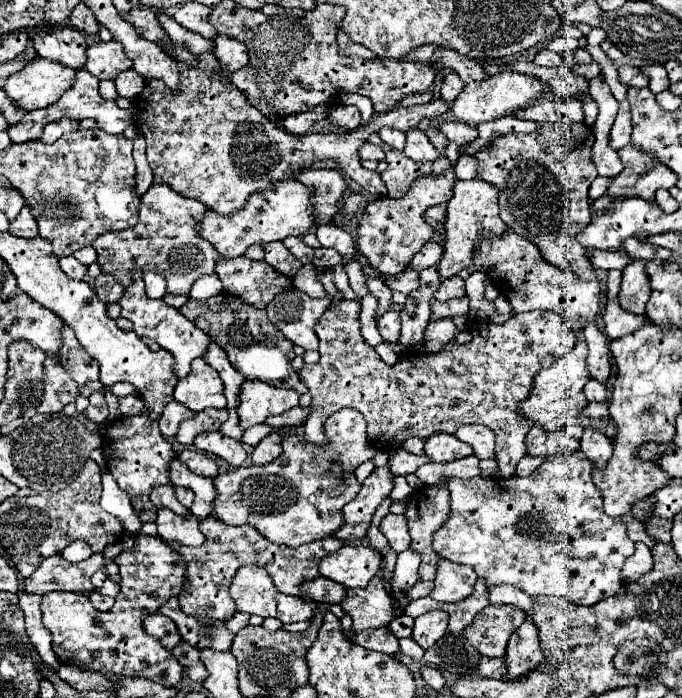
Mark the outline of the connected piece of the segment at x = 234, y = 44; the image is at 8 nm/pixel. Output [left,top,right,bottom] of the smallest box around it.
[214,35,248,73]

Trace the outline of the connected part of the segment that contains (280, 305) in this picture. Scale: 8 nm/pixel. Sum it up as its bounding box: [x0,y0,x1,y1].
[268,289,328,349]

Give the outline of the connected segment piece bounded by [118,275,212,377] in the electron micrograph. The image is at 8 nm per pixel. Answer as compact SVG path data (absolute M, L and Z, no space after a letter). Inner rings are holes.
M132 275L132 277L134 277L132 287L126 287L122 299L118 301L120 307L122 307L122 315L134 323L132 331L138 337L154 339L162 349L170 351L174 355L174 371L176 371L176 375L184 377L190 371L190 361L197 357L202 357L212 339L204 331L200 331L194 323L184 319L184 315L180 315L178 309L166 305L162 299L160 301L148 299L144 295L144 283L142 283L140 275Z

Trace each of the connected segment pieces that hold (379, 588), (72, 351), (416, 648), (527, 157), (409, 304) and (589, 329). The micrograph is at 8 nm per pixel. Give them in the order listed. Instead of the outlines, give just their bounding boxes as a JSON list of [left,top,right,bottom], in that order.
[[340,577,396,635],[60,325,104,397],[399,637,425,659],[474,123,598,279],[400,265,440,347],[584,321,610,383]]

